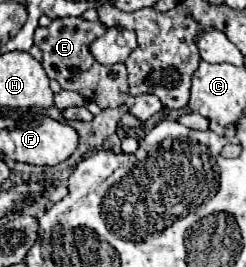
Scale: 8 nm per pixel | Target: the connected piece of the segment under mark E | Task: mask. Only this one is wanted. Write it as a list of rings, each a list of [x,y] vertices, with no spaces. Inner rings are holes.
[[[71,16],[63,20],[53,20],[49,28],[37,28],[35,30],[35,44],[43,52],[45,72],[51,80],[57,80],[63,90],[71,90],[81,94],[85,100],[95,102],[99,108],[119,108],[127,104],[129,98],[129,82],[127,82],[127,70],[125,64],[115,66],[103,66],[99,64],[91,52],[89,44],[103,36],[105,26],[99,22],[89,22],[81,16]]]

